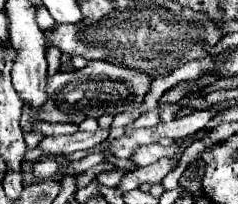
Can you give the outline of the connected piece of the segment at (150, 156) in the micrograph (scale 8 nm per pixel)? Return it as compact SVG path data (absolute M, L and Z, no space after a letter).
M173 142L171 146L149 144L149 146L145 146L145 148L139 148L131 160L133 160L137 166L147 166L147 164L153 164L155 160L159 160L159 158L163 158L163 156L173 156L173 154L177 154L177 150L179 150L177 142Z

